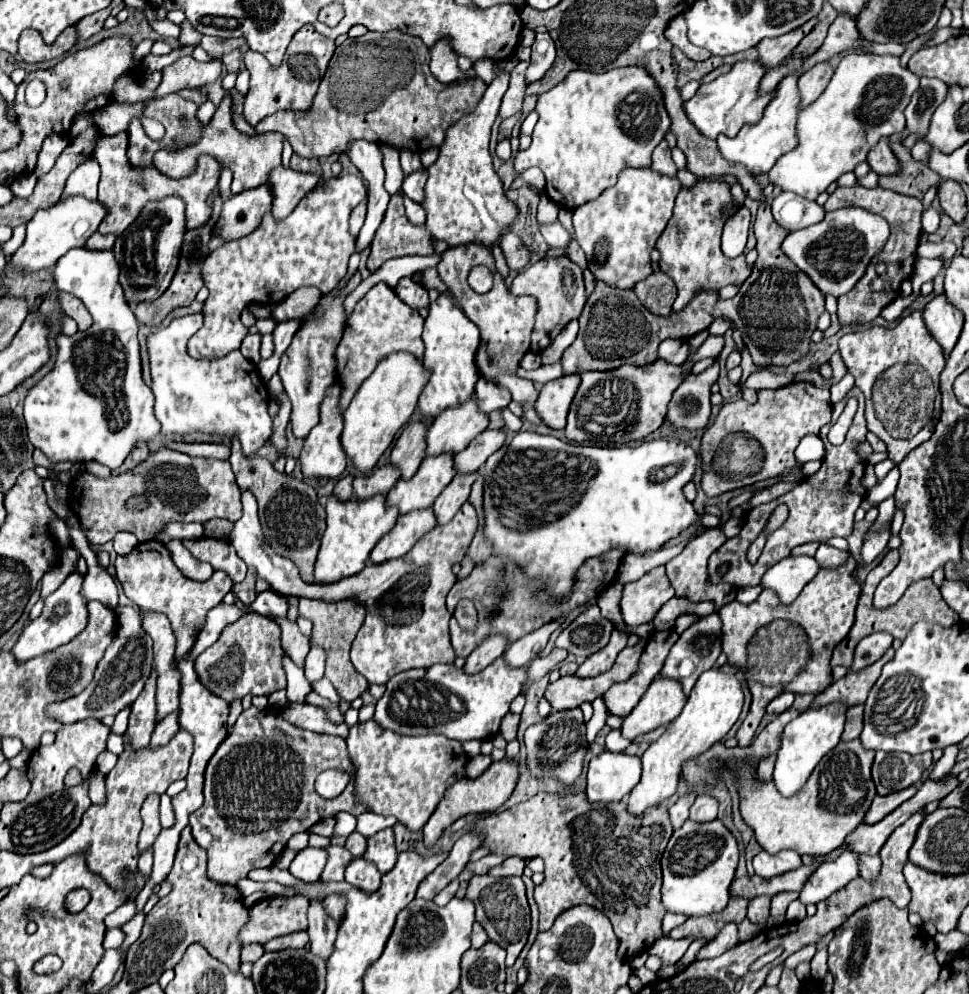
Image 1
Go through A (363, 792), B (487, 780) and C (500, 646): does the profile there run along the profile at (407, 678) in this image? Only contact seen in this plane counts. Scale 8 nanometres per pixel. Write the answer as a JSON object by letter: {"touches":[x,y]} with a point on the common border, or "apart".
{"A":{"touches":[415,734]},"B":"apart","C":{"touches":[481,669]}}

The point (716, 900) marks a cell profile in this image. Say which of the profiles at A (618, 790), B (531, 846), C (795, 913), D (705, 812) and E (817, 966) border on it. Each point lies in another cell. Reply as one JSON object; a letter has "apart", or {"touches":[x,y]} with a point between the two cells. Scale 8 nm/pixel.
{"A":"apart","B":{"touches":[661,877]},"C":"apart","D":{"touches":[702,821]},"E":"apart"}

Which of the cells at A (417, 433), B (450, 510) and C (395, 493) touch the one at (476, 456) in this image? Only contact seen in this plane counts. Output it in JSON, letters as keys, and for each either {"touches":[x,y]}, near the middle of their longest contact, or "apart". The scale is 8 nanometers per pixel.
{"A":"apart","B":{"touches":[467,474]},"C":{"touches":[453,464]}}

